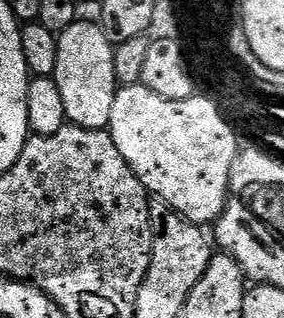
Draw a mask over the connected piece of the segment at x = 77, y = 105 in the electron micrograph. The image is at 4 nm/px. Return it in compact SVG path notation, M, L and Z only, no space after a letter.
M85 19L75 21L72 27L68 27L62 33L57 34L57 38L56 71L53 79L56 87L60 87L60 95L64 99L67 122L85 129L106 129L110 124L114 94L119 88L116 71L112 67L114 46L110 44L110 41L104 35L101 24L94 22L93 25L92 22L85 21Z

